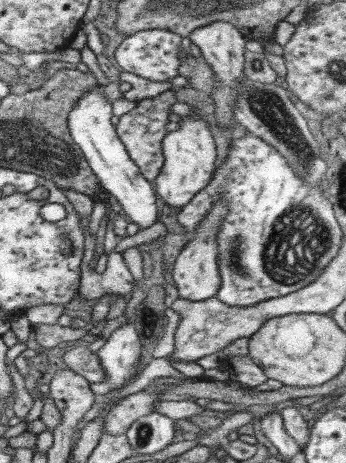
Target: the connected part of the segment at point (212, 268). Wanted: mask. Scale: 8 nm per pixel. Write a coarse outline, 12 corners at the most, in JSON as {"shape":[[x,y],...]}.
{"shape":[[218,198],[176,258],[180,298],[202,301],[221,285],[216,233],[228,213]]}

